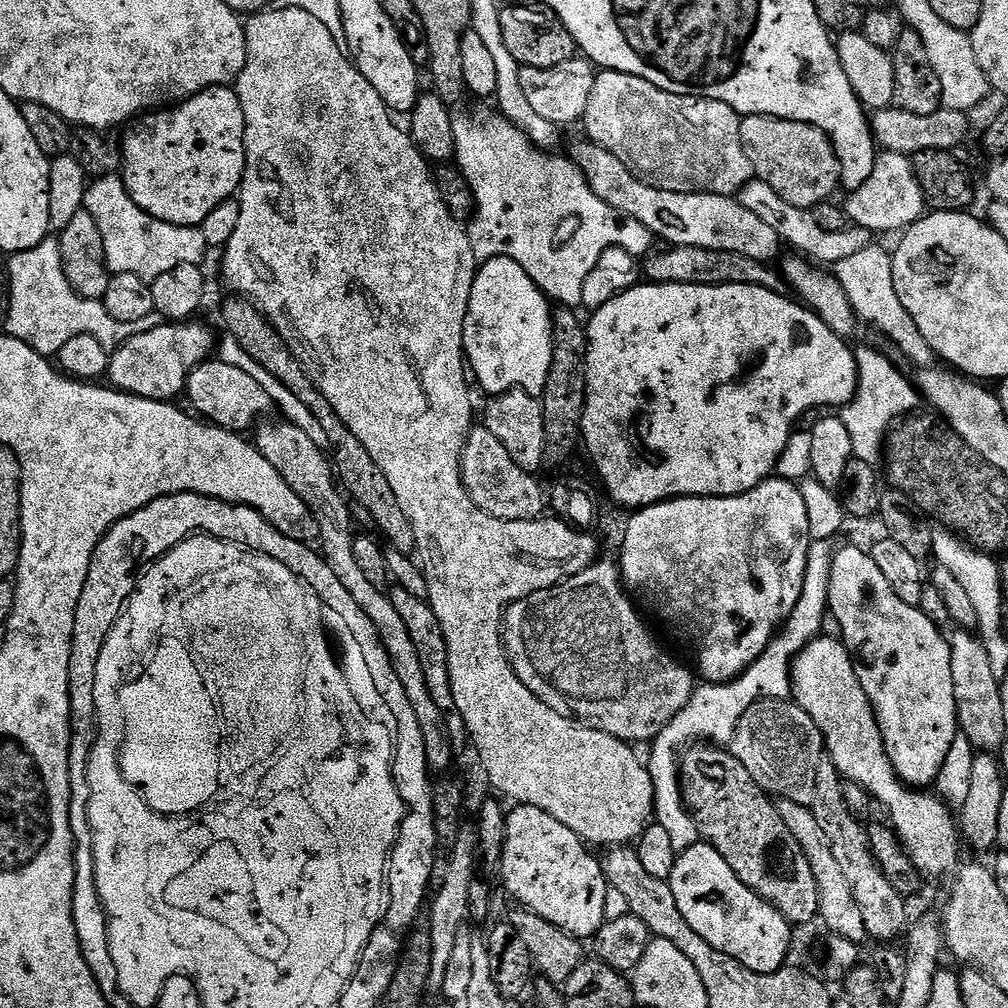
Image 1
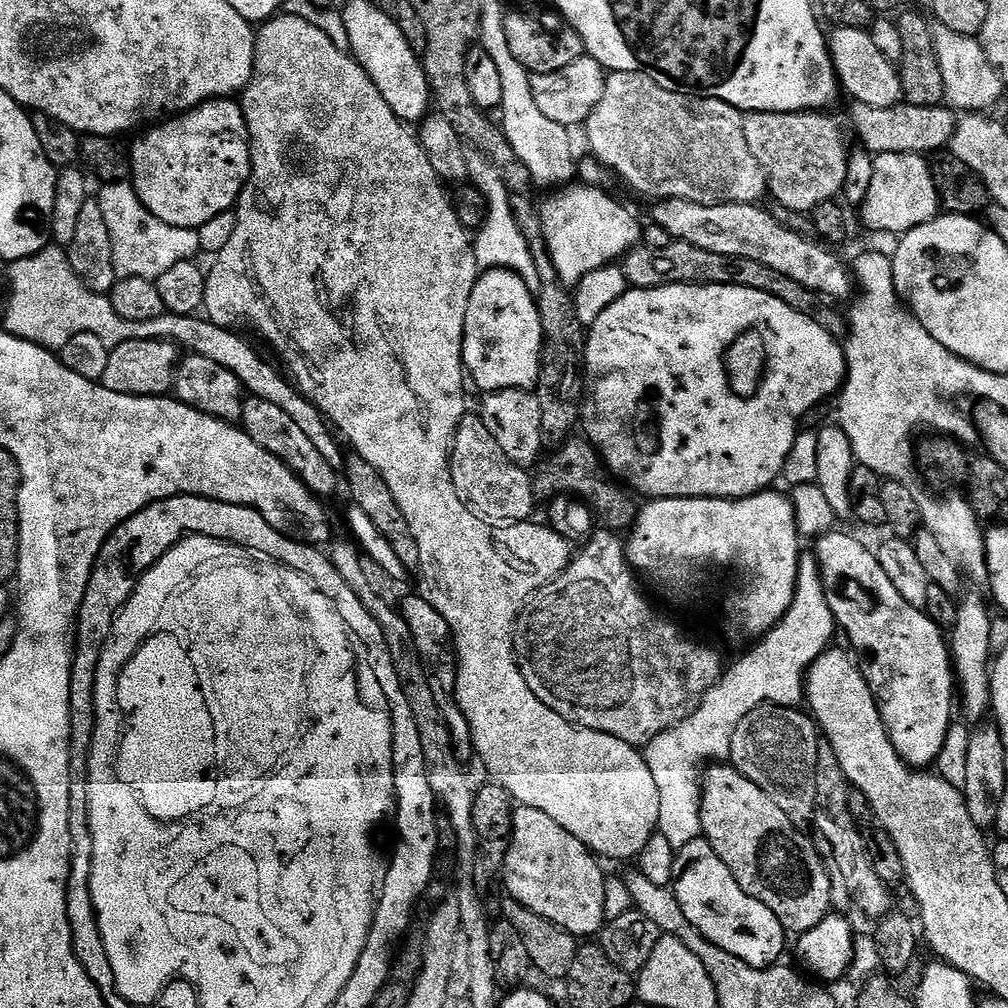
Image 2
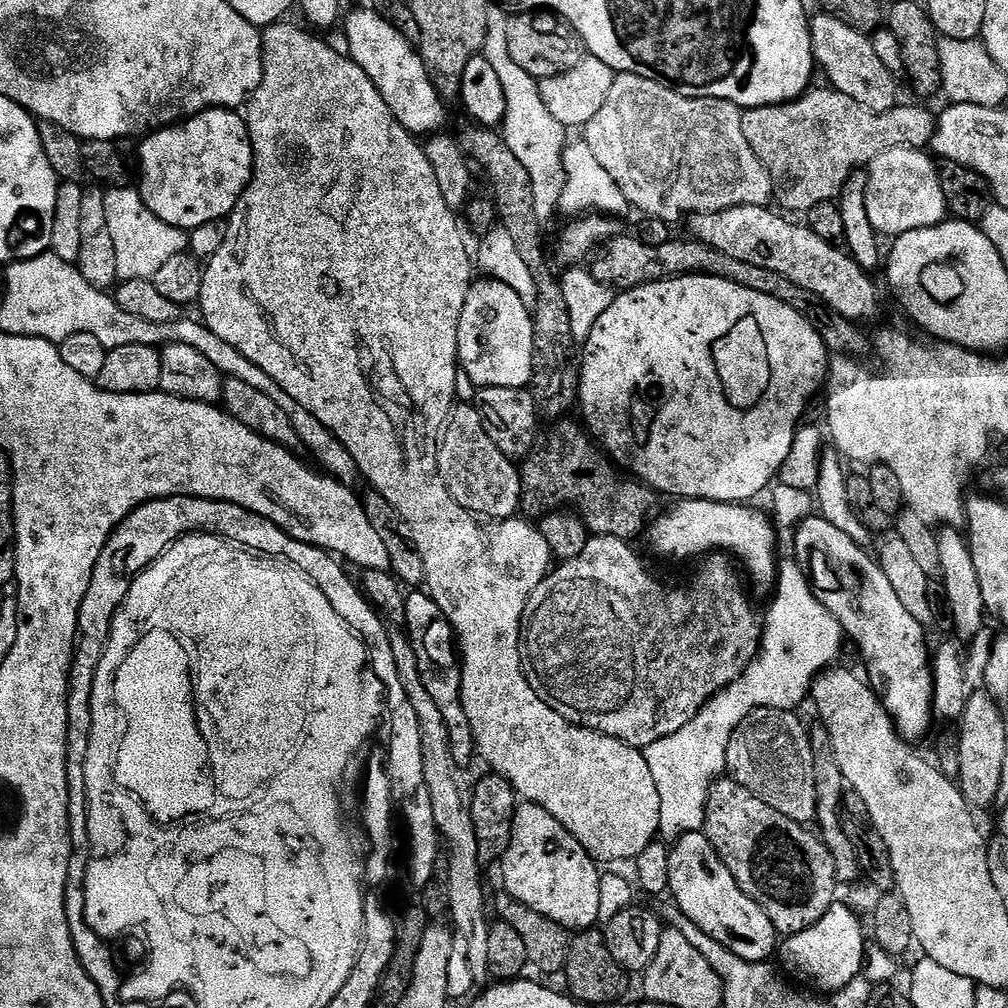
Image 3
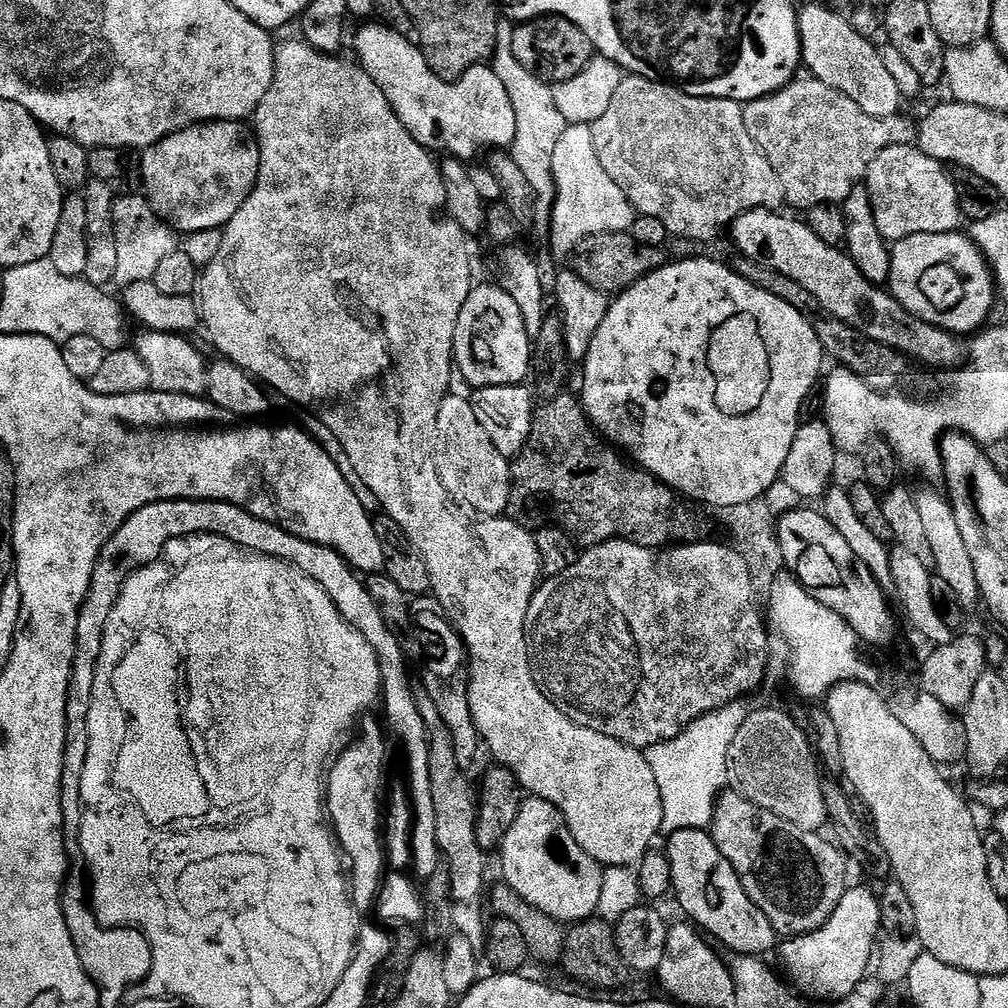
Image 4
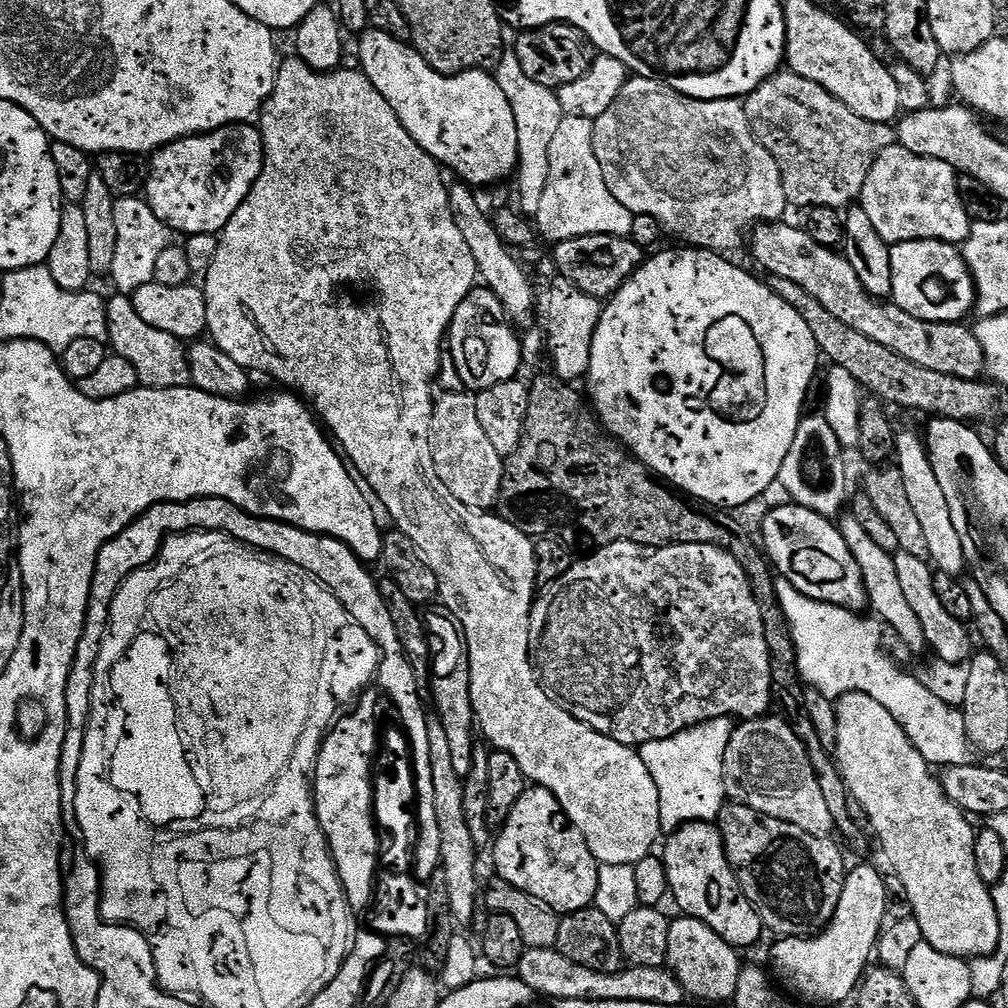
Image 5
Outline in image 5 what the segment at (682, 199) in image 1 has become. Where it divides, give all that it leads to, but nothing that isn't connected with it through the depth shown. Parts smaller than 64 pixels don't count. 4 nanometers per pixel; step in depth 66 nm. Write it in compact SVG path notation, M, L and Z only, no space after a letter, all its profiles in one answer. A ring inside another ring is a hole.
M761 222L751 229L752 256L768 271L769 277L790 278L790 282L802 286L806 294L818 298L834 318L846 322L850 330L858 330L858 334L874 338L874 342L886 346L886 350L894 350L894 354L914 362L914 366L967 380L979 380L985 375L980 337L973 329L971 332L967 328L967 323L926 322L922 318L914 318L914 314L906 314L906 310L897 304L870 295L862 282L858 282L854 266L850 266L843 254L814 242L803 227L796 225L795 228L788 223Z

